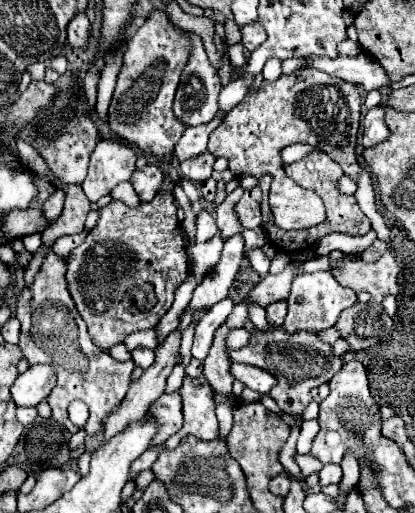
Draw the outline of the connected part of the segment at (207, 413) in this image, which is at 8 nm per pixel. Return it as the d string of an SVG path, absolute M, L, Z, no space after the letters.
M186 376L180 394L184 396L184 426L177 434L166 440L164 443L166 448L168 450L176 448L184 436L196 436L200 440L218 438L214 392L208 380L204 380L204 376L198 378Z

